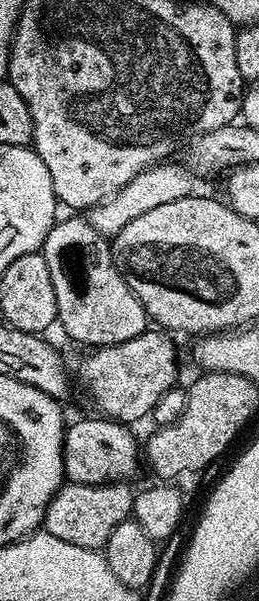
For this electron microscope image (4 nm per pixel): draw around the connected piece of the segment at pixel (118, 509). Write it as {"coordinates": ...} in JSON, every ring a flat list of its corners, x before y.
{"coordinates":[[126,483,108,485,75,485,63,484,46,508,46,518,41,528,48,535,56,535,56,539,64,539,64,543,76,543,76,547,105,550,108,535,124,521,131,520,134,512,133,488]]}

